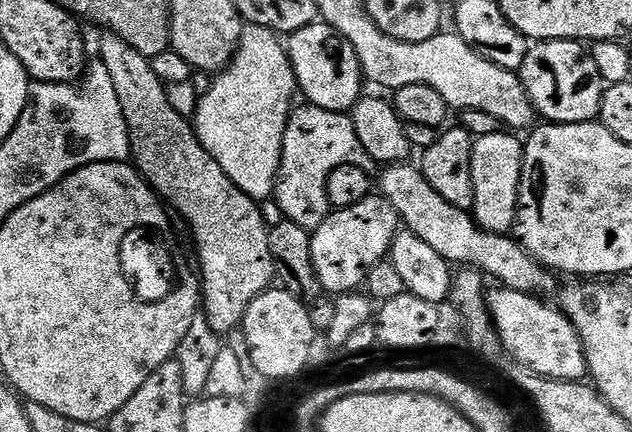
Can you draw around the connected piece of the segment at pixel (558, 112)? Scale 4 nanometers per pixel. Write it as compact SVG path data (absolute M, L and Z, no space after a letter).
M567 38L537 41L520 65L518 77L533 111L539 117L541 114L545 123L578 124L599 119L606 83L583 41Z

